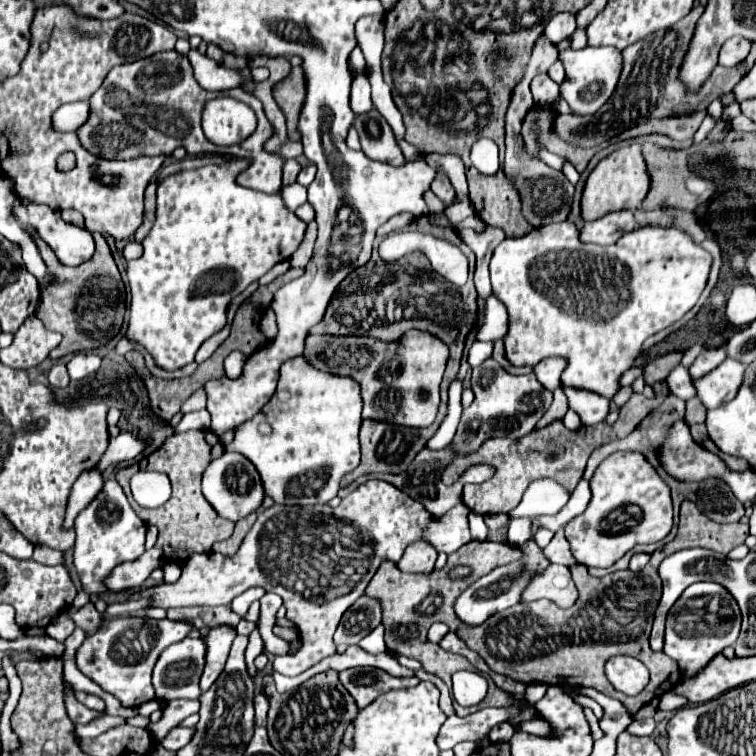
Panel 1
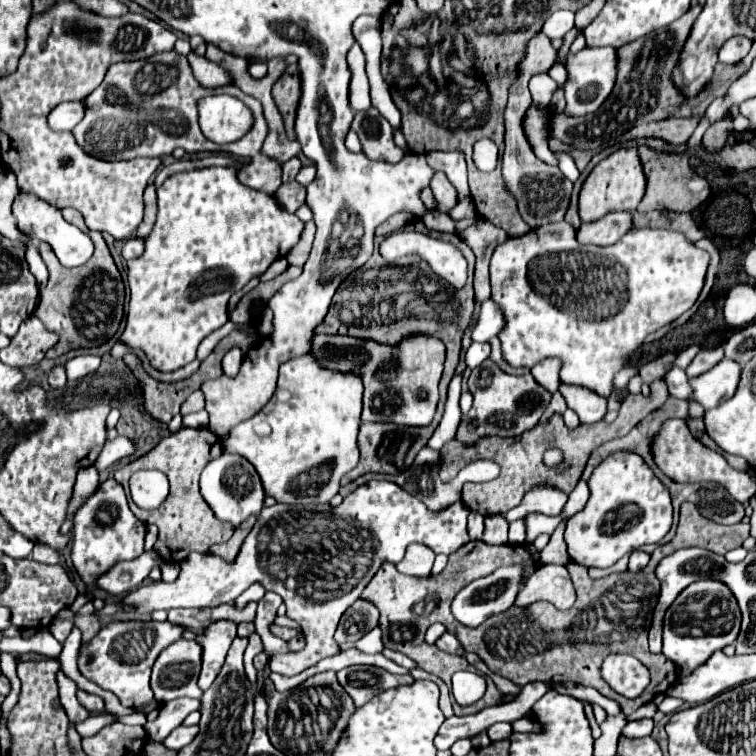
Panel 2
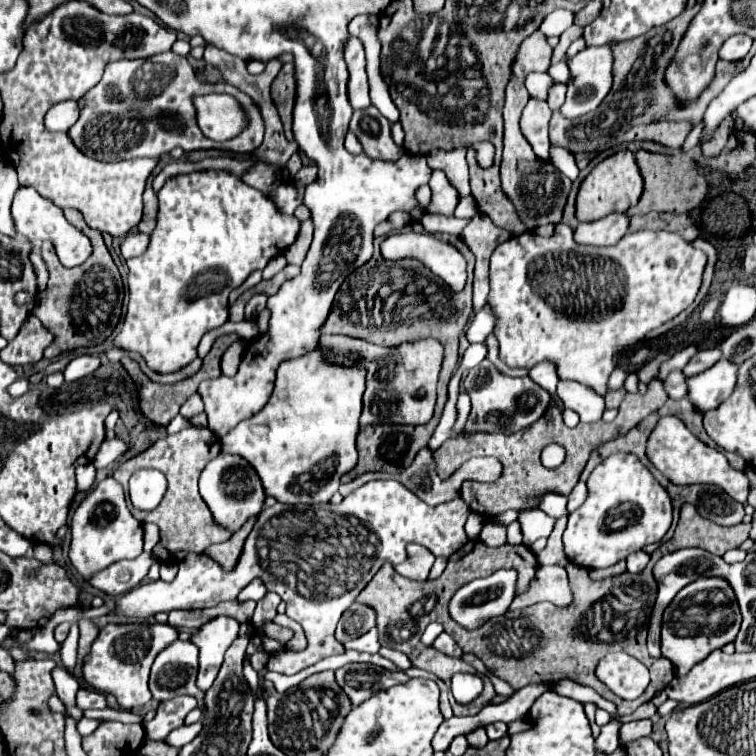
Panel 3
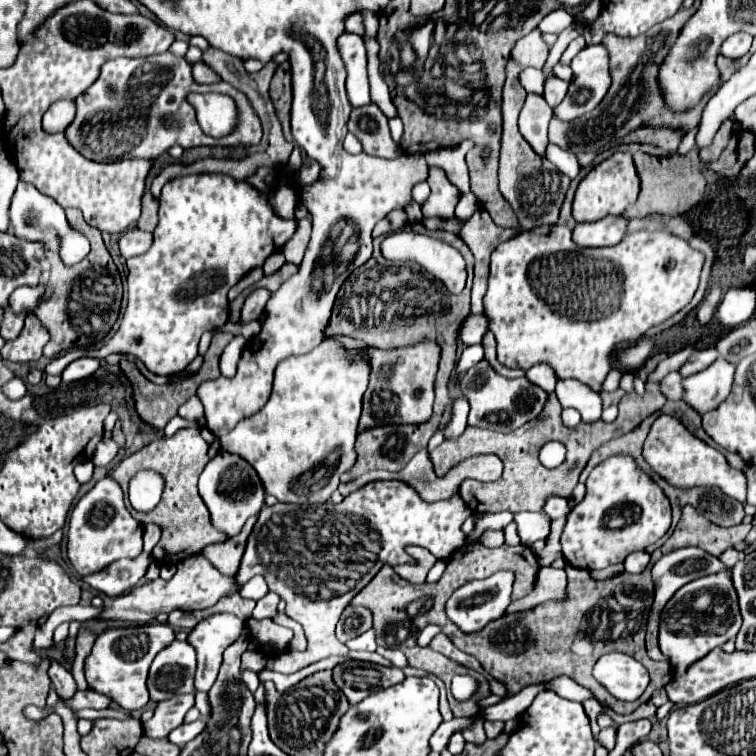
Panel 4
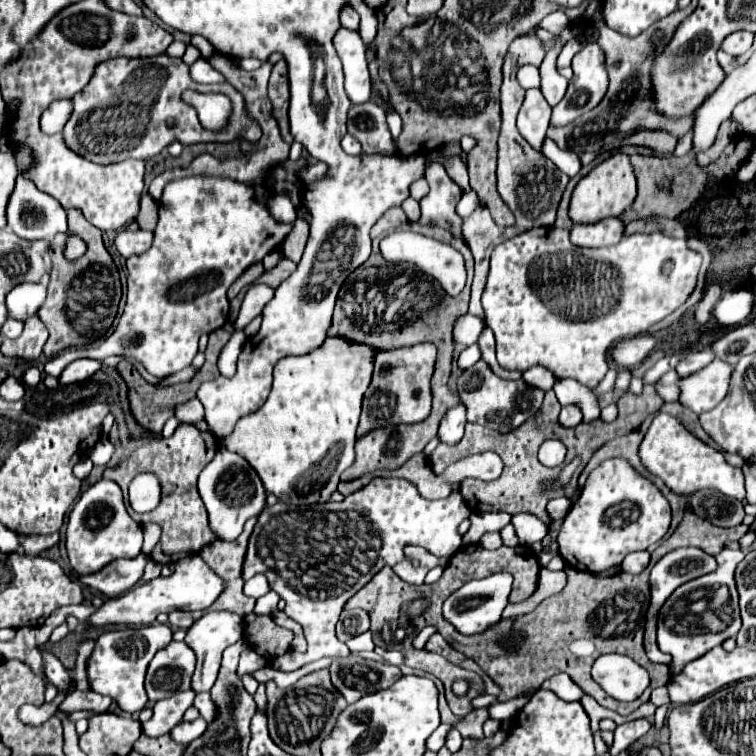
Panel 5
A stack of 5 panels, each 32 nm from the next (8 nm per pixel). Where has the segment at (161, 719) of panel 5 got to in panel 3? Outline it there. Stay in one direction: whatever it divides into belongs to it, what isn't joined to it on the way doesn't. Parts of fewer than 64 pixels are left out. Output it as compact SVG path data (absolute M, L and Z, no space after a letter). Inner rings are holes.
M176 696L172 700L160 702L156 716L143 724L146 737L165 740L174 728L184 724L184 718L192 708L196 708L194 696Z

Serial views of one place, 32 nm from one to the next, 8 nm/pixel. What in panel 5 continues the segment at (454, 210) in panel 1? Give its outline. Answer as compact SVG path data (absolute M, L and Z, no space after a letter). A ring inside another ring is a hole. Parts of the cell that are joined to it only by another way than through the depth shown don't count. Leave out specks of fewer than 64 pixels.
M470 190L470 192L466 192L466 194L462 196L462 200L458 202L456 212L458 212L462 218L468 218L468 216L478 208L478 206L480 206L480 200L478 200L476 192L474 192L474 190Z

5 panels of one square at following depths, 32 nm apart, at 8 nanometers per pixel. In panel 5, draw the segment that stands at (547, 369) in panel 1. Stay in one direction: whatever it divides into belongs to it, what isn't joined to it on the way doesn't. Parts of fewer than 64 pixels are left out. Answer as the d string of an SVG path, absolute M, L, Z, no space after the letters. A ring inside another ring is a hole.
M534 366L534 368L526 370L526 372L522 374L522 378L524 378L526 384L530 384L530 386L534 386L534 388L540 388L540 390L552 388L552 384L554 384L554 380L556 380L554 374L552 374L550 370L542 368L542 366Z

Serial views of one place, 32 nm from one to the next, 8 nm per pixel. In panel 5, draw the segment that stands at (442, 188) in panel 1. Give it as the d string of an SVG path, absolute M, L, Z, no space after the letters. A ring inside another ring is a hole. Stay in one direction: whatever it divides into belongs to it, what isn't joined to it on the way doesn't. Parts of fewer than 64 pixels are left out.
M438 162L426 168L426 180L430 186L428 196L420 200L420 218L422 226L438 226L452 230L454 238L462 238L462 218L456 214L456 204L462 198L460 186L448 176L446 168Z

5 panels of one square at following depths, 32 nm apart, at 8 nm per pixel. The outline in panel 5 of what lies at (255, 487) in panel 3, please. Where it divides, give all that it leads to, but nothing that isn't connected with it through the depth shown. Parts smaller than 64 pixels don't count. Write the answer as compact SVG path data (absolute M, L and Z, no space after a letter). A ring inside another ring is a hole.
M220 448L210 464L200 472L198 476L198 492L202 496L202 502L208 510L208 522L210 530L216 534L222 542L232 542L240 536L242 526L248 518L260 516L260 512L266 506L266 490L262 486L262 480L258 474L248 466L248 462L226 448ZM214 472L214 476L210 476ZM214 478L214 482L212 482Z

